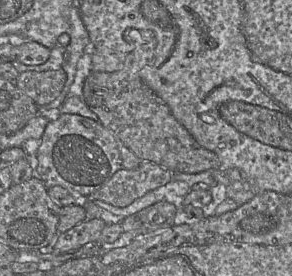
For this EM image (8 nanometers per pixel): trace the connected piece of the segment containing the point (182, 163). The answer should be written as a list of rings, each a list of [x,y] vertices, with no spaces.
[[[135,28],[127,29],[124,32],[124,39],[132,45],[132,52],[129,53],[129,55],[126,57],[124,65],[122,69],[115,72],[96,72],[92,71],[88,77],[84,81],[83,85],[83,101],[86,104],[86,106],[94,112],[99,120],[100,123],[107,129],[109,129],[115,137],[117,137],[128,149],[130,149],[141,161],[150,161],[154,162],[172,172],[182,172],[182,173],[199,173],[203,171],[207,171],[209,169],[215,169],[220,168],[220,161],[218,156],[202,147],[190,134],[190,132],[173,116],[172,112],[170,111],[167,104],[158,96],[155,94],[155,92],[150,89],[140,78],[139,72],[142,68],[145,66],[151,66],[154,63],[155,60],[155,48],[157,45],[157,40],[155,38],[154,33],[151,30],[139,30]]]

